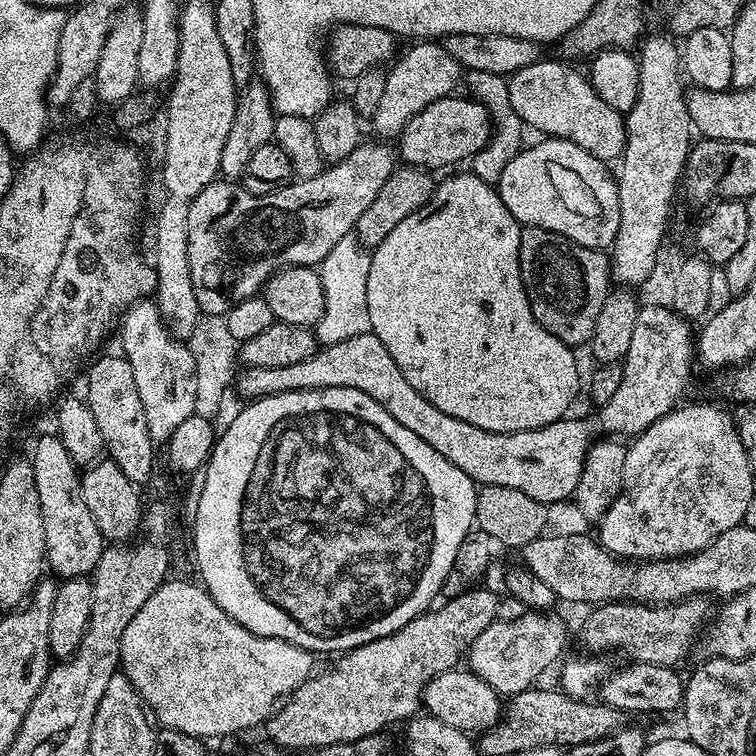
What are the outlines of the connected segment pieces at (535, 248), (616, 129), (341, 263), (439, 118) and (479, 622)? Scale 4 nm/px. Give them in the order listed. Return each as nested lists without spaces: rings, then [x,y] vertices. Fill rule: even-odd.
[[[524,226],[520,230],[520,273],[530,310],[541,326],[550,330],[550,334],[554,334],[554,338],[558,338],[563,344],[587,345],[594,334],[594,322],[598,322],[602,302],[606,302],[610,291],[609,257],[601,249],[588,248],[581,241],[571,240],[562,234]]]
[[[541,58],[507,77],[510,104],[524,126],[533,128],[544,138],[569,140],[582,146],[594,158],[616,162],[626,146],[625,117],[614,106],[602,102],[592,81],[583,71],[575,72],[568,64]]]
[[[348,235],[326,254],[326,258],[318,265],[322,278],[322,290],[326,298],[326,306],[322,318],[314,326],[317,341],[327,346],[334,342],[346,342],[346,338],[354,338],[354,334],[366,334],[372,331],[370,326],[370,306],[366,306],[366,278],[370,278],[370,262],[372,254],[355,235]]]
[[[460,95],[438,98],[438,102],[430,102],[426,110],[410,118],[398,137],[398,156],[405,165],[429,170],[448,168],[463,160],[464,163],[471,161],[472,156],[487,146],[493,131],[491,114],[479,100]]]
[[[477,586],[460,596],[451,597],[444,602],[448,604],[441,608],[433,607],[420,616],[415,616],[394,634],[383,636],[374,642],[366,642],[360,648],[343,653],[337,659],[340,661],[329,672],[317,671],[309,676],[266,722],[266,729],[272,735],[269,736],[271,743],[279,744],[285,750],[321,748],[338,742],[354,742],[358,738],[366,738],[366,734],[384,732],[391,724],[399,725],[411,720],[421,711],[424,687],[438,674],[453,671],[459,665],[456,663],[465,659],[472,640],[478,638],[478,634],[482,634],[482,630],[486,630],[486,626],[490,626],[496,619],[500,596],[484,587]]]

